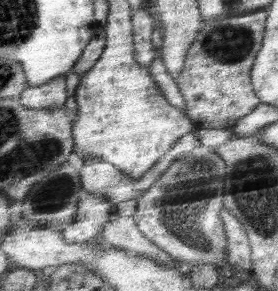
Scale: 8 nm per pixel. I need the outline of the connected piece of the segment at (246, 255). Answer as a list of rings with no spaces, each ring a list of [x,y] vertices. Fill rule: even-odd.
[[[225,208],[221,216],[226,222],[226,233],[230,242],[230,255],[227,256],[227,262],[243,272],[250,273],[253,267],[253,250],[250,248],[249,234],[245,232],[237,218]]]

